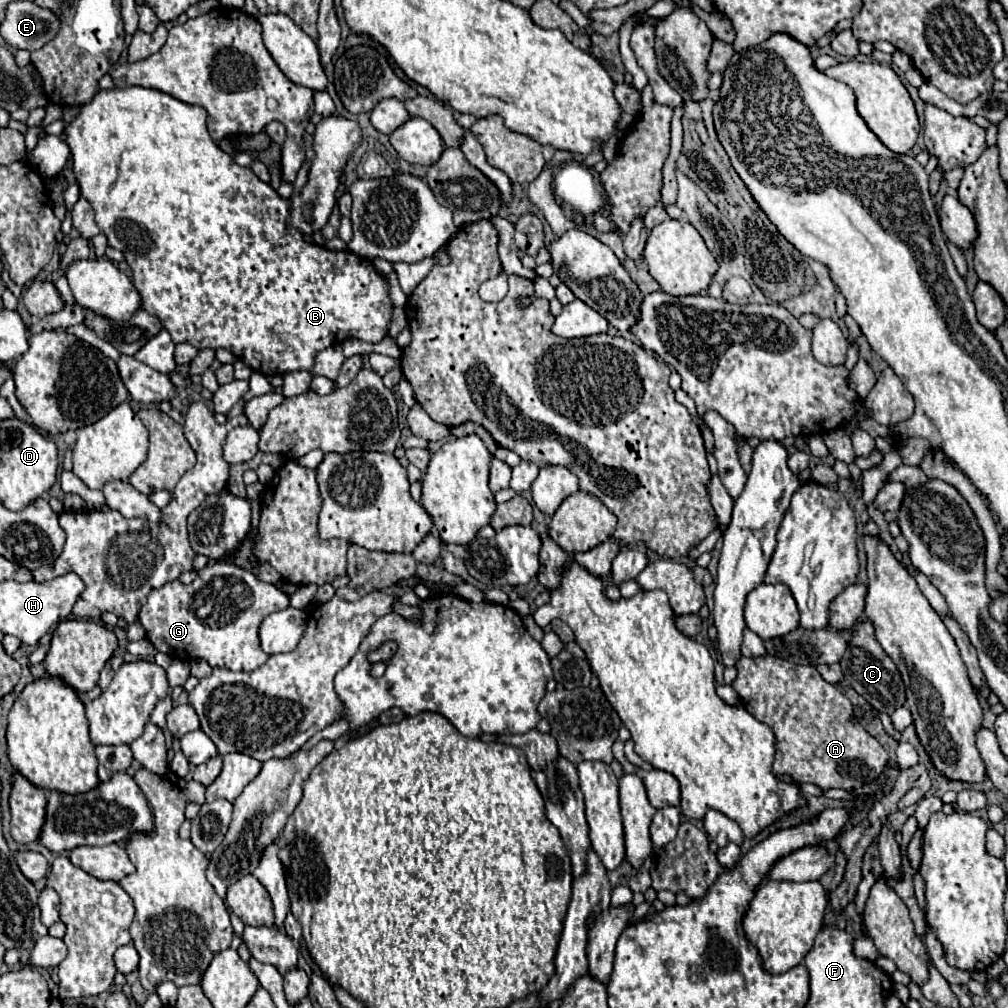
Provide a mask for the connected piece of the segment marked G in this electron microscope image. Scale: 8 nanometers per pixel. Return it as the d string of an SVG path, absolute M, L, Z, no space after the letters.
M210 563L198 571L190 585L170 581L160 589L152 589L138 619L150 643L172 659L206 659L210 667L254 671L268 659L258 639L262 619L288 605L286 593L260 581L252 571L234 563Z

